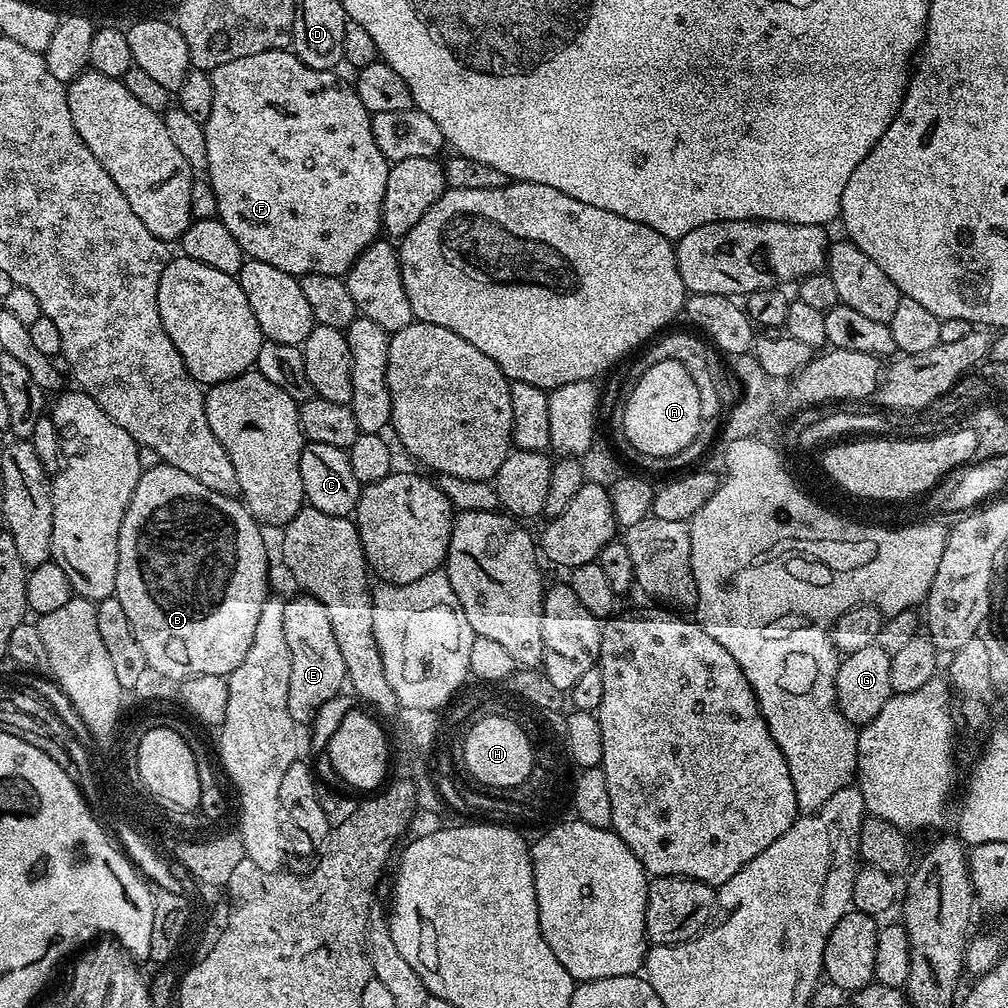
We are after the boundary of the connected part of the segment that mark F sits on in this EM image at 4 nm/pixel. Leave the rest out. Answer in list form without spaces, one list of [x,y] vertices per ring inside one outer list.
[[[270,50],[262,54],[250,54],[246,58],[234,58],[222,66],[218,66],[210,74],[212,85],[214,86],[214,107],[210,110],[210,118],[203,125],[204,133],[206,134],[206,158],[208,159],[206,179],[214,190],[214,198],[218,198],[217,217],[224,223],[226,230],[230,230],[230,234],[234,234],[234,238],[238,238],[238,246],[242,246],[245,257],[257,260],[258,262],[270,262],[270,266],[278,266],[278,270],[282,270],[286,274],[297,278],[306,274],[330,274],[331,276],[343,277],[350,270],[352,263],[358,258],[358,254],[362,254],[362,250],[366,250],[366,246],[374,243],[382,232],[380,215],[382,214],[382,198],[386,194],[386,178],[388,177],[390,161],[382,154],[382,150],[378,150],[378,142],[374,142],[371,115],[366,110],[366,106],[362,106],[355,87],[348,86],[348,88],[343,88],[342,85],[336,84],[336,74],[332,70],[323,72],[322,70],[314,70],[310,66],[306,66],[296,56],[295,52],[291,50]]]

